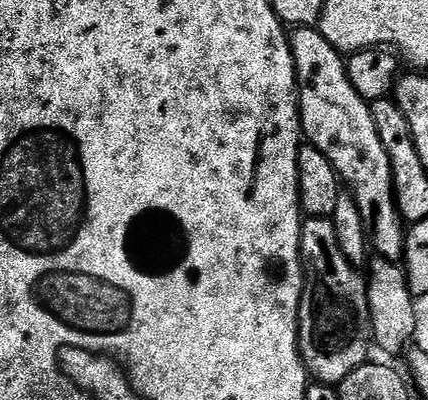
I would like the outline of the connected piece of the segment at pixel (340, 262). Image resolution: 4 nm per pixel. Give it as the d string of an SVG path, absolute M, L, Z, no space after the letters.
M306 218L304 222L301 224L301 269L305 272L305 288L303 289L303 293L301 294L301 312L299 313L299 317L297 318L297 348L301 350L301 359L305 362L305 370L308 372L310 376L316 382L319 383L331 383L331 384L339 384L345 380L347 377L347 373L351 373L355 369L359 369L359 365L363 365L369 358L369 347L371 351L371 344L373 343L373 326L371 325L371 313L369 312L369 284L367 282L366 276L362 274L358 268L353 267L351 261L347 259L347 257L344 256L343 250L339 247L339 240L336 237L336 231L335 231L335 225L333 224L333 220L330 218L327 219L311 219Z

